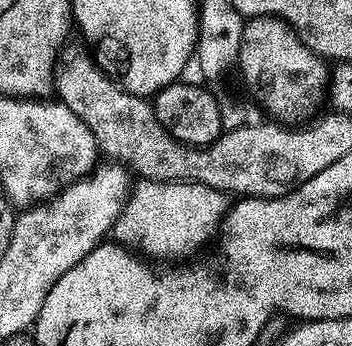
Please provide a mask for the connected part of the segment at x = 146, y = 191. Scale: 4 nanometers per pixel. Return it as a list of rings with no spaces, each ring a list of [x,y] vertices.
[[[144,179],[134,184],[123,212],[117,217],[113,235],[116,240],[147,257],[160,255],[163,261],[170,260],[167,259],[170,255],[187,257],[202,243],[210,239],[212,242],[228,206],[229,199],[224,192],[200,183],[158,183]]]

